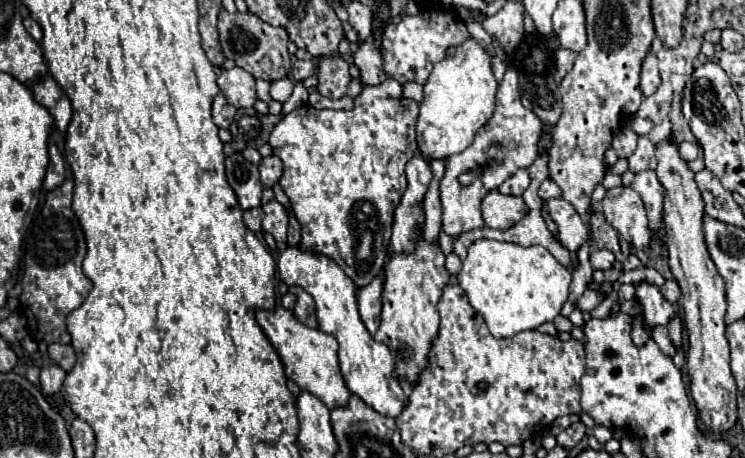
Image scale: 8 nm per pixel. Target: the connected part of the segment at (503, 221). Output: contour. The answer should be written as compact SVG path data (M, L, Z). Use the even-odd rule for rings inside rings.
M491 190L481 202L481 212L485 226L505 232L527 214L527 206L519 196L503 196Z

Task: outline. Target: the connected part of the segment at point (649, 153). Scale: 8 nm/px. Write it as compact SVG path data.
M639 136L639 144L637 150L633 152L633 156L629 156L629 170L633 174L655 168L657 166L657 158L655 158L655 146L651 144L651 140L647 136Z

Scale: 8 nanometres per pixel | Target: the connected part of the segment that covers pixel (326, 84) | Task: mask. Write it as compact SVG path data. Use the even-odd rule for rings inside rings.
M325 56L317 62L317 92L327 98L341 98L347 92L347 86L351 82L349 64L339 56Z

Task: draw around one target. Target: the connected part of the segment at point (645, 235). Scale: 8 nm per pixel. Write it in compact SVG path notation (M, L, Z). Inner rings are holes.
M617 186L607 190L605 198L599 202L605 220L619 232L623 240L635 248L647 248L653 232L649 230L649 220L641 202L641 196L627 186ZM631 232L631 234L629 234Z

